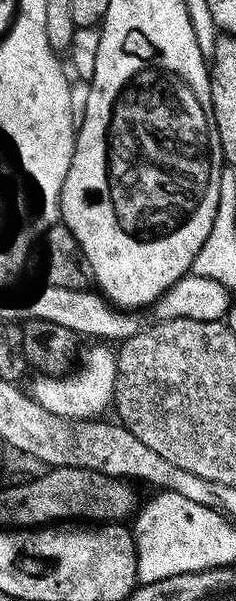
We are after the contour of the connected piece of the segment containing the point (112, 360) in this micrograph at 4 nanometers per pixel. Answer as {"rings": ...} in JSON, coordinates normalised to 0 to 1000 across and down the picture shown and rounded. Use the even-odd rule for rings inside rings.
{"rings":[[[390,572],[390,577],[364,581],[339,596],[339,612],[326,619],[297,622],[275,621],[258,629],[229,626],[169,626],[136,646],[140,661],[153,667],[182,672],[203,684],[263,691],[271,696],[314,697],[419,697],[453,681],[470,681],[487,667],[492,636],[496,636],[496,596],[475,579],[458,579],[449,572]]]}

